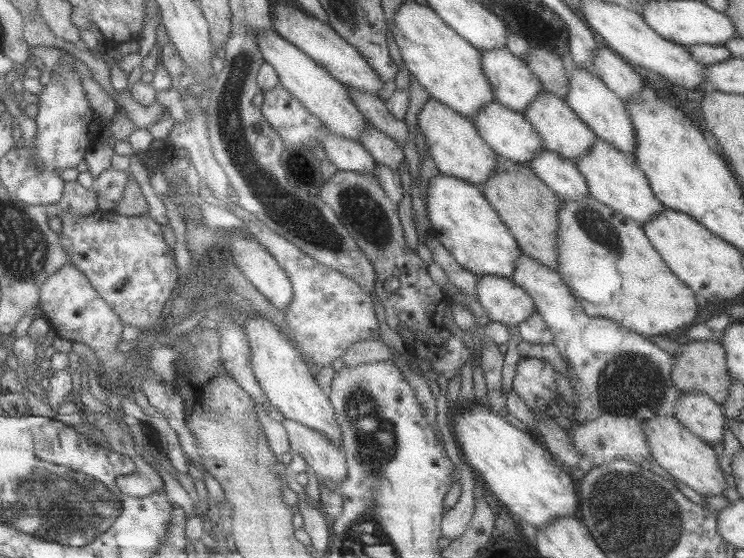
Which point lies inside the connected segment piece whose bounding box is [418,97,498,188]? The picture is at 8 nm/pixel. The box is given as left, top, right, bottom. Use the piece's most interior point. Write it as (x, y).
(459, 149)

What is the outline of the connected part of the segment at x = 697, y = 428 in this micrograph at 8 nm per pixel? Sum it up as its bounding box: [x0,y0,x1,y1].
[675,392,727,445]

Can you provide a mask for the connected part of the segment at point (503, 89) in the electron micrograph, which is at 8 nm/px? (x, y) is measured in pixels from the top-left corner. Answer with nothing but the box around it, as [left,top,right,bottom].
[480,48,542,112]

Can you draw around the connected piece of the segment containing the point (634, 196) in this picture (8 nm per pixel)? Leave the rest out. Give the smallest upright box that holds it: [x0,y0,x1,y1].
[575,138,664,225]

